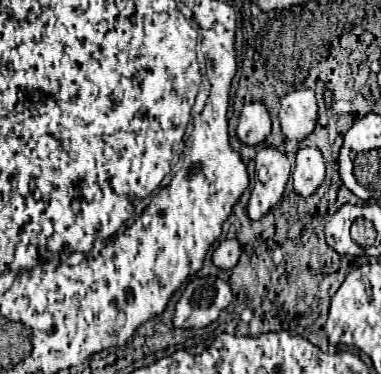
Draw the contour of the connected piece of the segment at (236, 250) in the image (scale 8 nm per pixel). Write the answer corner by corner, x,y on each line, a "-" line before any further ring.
225,239
213,251
213,263
221,269
233,269
239,261
239,255
241,255
239,241
237,239

